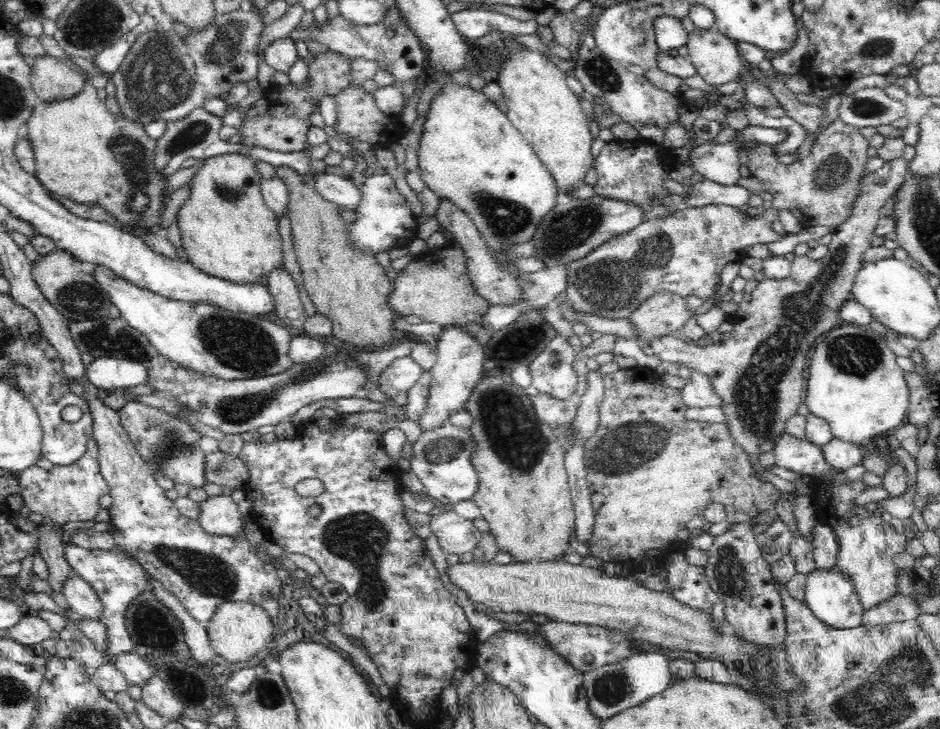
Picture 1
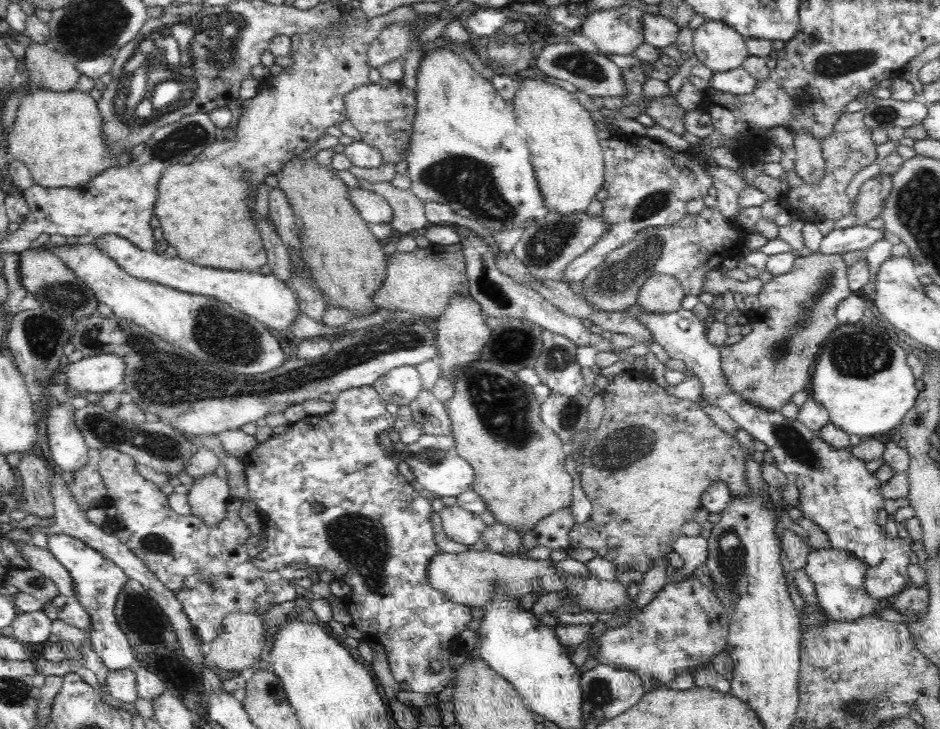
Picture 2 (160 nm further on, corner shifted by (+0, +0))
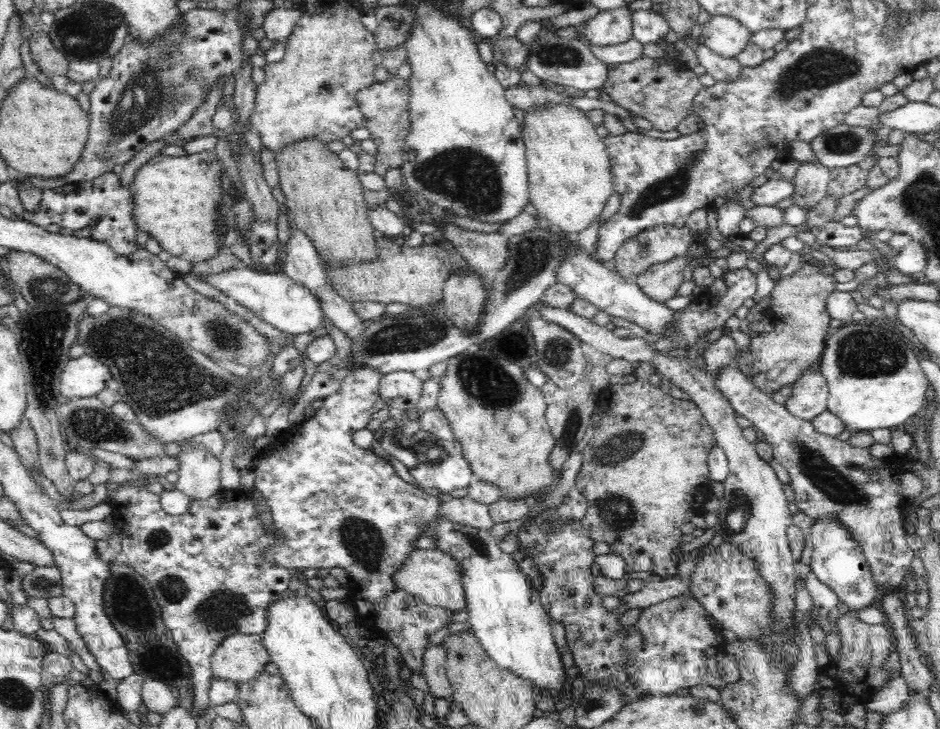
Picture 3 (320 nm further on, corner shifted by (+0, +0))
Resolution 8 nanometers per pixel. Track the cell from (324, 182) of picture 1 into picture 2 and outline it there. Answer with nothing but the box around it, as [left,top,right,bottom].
[348,188,394,224]

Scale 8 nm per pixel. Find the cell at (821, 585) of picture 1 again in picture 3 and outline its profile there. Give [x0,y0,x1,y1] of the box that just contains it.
[806,517,878,613]

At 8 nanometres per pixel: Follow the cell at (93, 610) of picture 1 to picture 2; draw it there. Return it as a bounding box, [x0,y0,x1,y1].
[20,543,77,600]

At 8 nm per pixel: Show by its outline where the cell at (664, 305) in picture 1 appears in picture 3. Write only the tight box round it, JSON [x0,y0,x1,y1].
[636,255,706,303]

